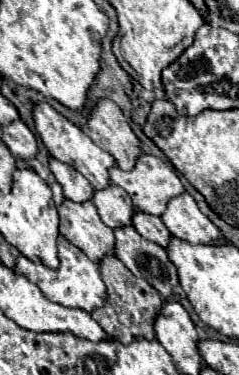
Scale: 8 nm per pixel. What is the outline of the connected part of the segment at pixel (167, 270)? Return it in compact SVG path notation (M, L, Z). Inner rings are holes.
M133 227L115 229L115 255L135 275L153 285L165 299L173 295L173 287L179 285L177 267L169 261L167 251L153 241L143 239Z

